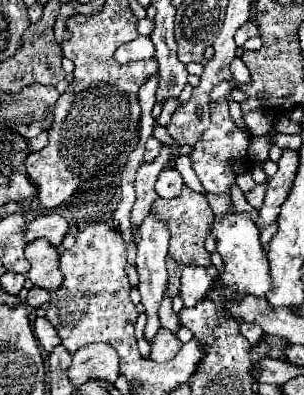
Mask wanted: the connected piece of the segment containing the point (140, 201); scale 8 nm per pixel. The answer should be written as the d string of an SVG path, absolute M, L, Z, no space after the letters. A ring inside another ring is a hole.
M162 143L160 155L152 161L152 163L142 163L142 167L136 173L136 181L134 181L134 189L136 189L136 203L132 207L130 213L130 223L132 223L132 237L136 235L140 221L144 221L144 217L150 211L150 205L154 203L154 199L158 197L158 193L154 191L154 183L158 173L168 165L168 161L174 157L174 151L170 145Z

